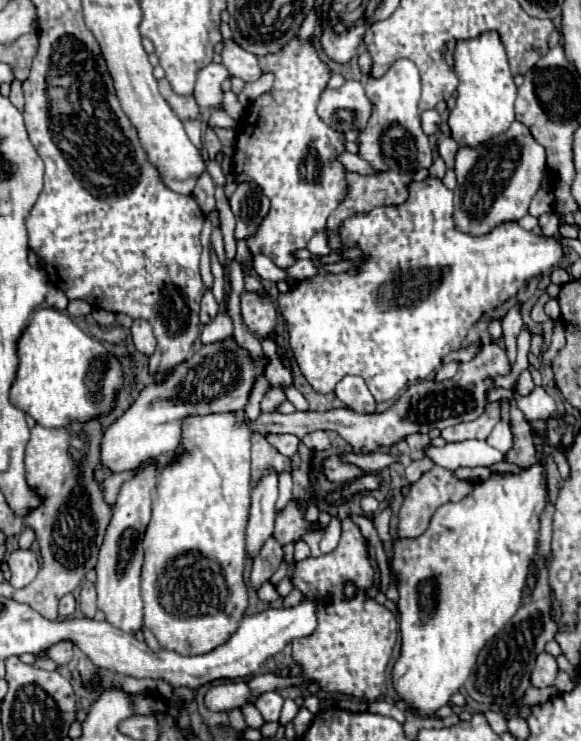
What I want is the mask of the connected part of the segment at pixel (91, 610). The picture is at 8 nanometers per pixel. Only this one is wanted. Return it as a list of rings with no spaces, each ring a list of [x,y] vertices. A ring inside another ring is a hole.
[[[85,581],[81,585],[81,599],[79,599],[79,607],[83,611],[85,617],[93,617],[97,611],[97,593],[95,593],[95,583],[93,581]]]

